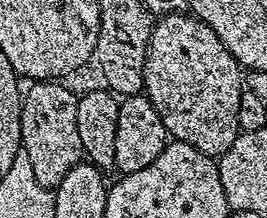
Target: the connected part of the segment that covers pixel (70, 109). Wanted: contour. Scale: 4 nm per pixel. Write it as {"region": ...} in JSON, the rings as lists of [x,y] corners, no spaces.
{"region":[[[34,82],[29,85],[30,89],[25,89],[24,99],[22,101],[22,147],[21,151],[28,154],[28,162],[32,162],[32,170],[36,173],[36,182],[40,182],[40,186],[51,190],[60,186],[60,182],[64,182],[64,174],[68,174],[68,170],[72,170],[72,166],[83,163],[84,153],[82,151],[82,143],[80,142],[80,129],[76,127],[76,106],[78,105],[78,96],[70,88],[65,88],[62,82]]]}

